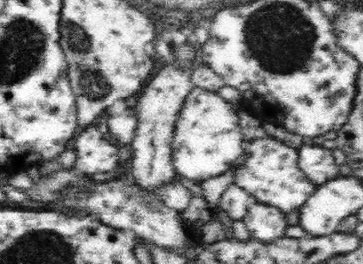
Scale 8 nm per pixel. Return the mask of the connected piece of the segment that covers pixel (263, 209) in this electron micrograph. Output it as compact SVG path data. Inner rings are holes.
M256 201L242 221L251 238L263 243L273 243L277 239L285 238L285 231L289 227L287 215L283 211Z

